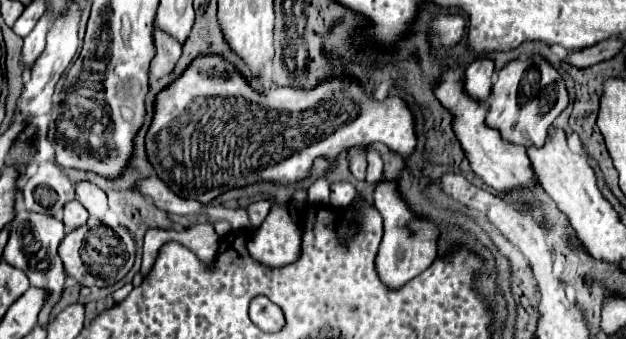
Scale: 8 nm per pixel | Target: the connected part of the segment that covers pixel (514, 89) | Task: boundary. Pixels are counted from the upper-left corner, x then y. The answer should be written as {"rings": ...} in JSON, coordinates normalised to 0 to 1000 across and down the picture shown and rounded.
{"rings":[[[847,162],[843,174],[821,174],[796,209],[796,239],[786,257],[780,304],[780,369],[792,375],[805,410],[837,434],[863,434],[872,416],[882,357],[907,316],[911,286],[898,215],[866,162]]]}

